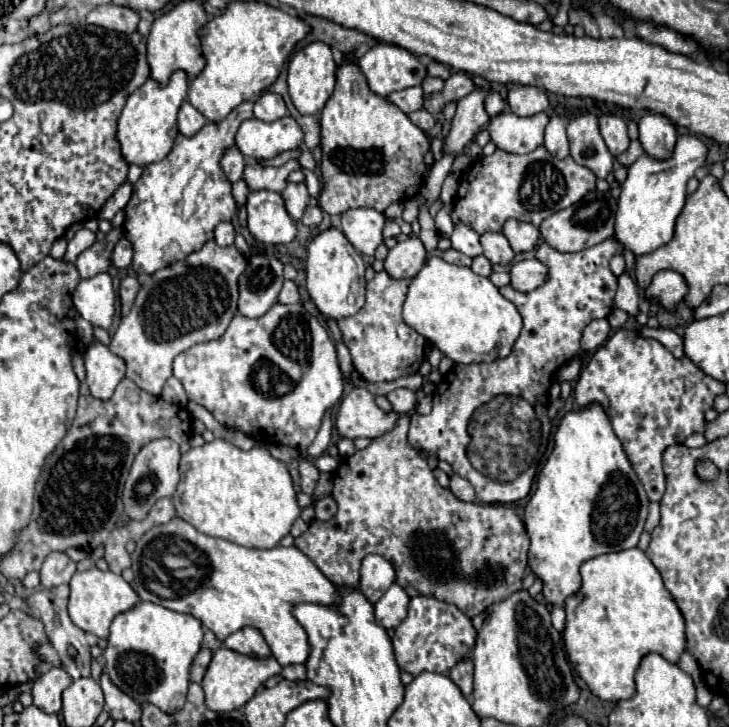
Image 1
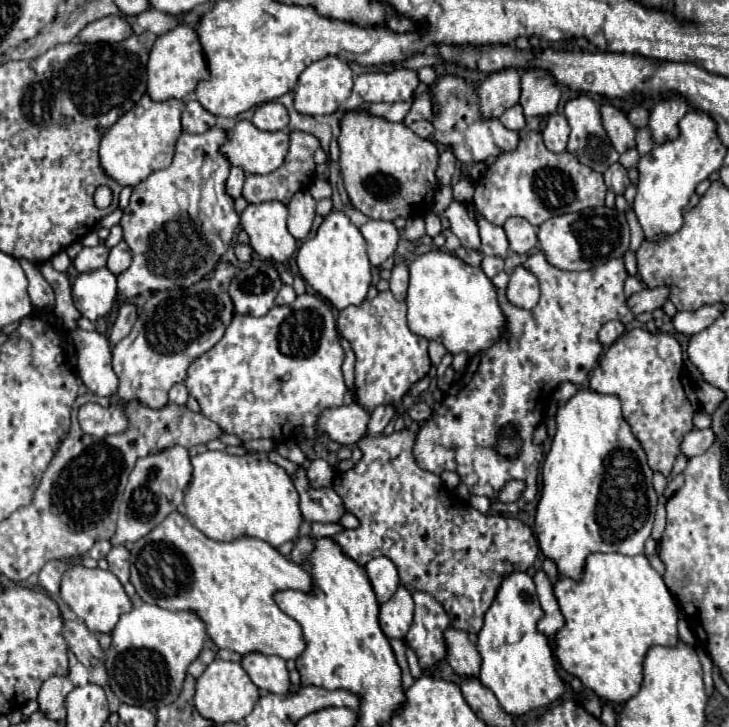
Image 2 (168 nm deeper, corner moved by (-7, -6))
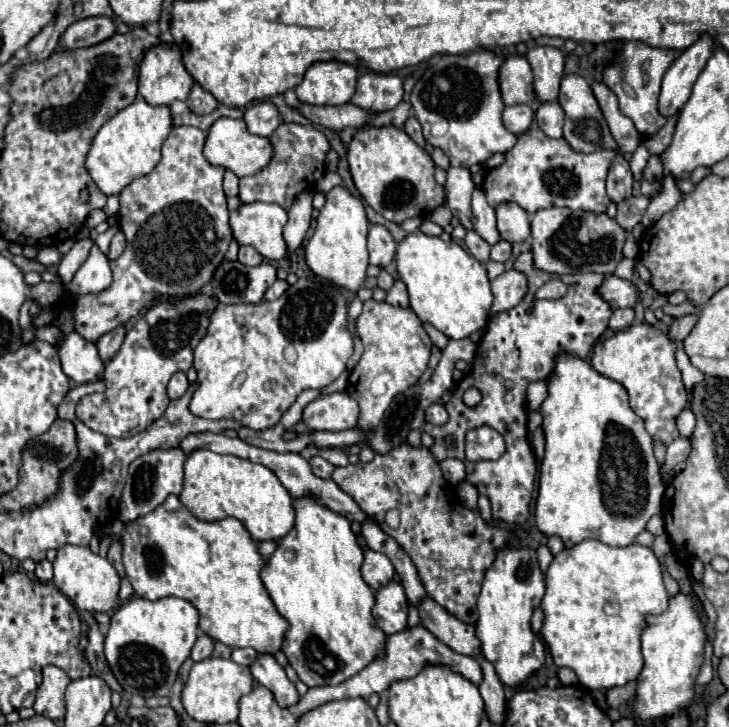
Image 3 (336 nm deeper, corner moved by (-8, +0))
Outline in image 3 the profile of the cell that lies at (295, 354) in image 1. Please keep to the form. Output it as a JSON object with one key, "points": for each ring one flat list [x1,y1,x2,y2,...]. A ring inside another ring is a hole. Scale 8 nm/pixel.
{"points":[[298,278,298,282,274,302,216,304,206,336,194,348,194,368,198,370,200,386,192,396,190,410,210,420,232,418,252,430,272,428,302,390,324,388,346,370,346,362,352,356,352,334,346,328,346,314,348,300,342,288,318,278],[288,344,294,346,296,356,284,356]]}

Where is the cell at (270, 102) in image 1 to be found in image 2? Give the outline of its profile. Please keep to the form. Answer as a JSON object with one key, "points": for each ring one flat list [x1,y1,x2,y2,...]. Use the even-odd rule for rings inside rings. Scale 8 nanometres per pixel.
{"points":[[267,102,255,110,253,124,259,130,269,130,269,132,285,130,289,124,289,114,281,102]]}

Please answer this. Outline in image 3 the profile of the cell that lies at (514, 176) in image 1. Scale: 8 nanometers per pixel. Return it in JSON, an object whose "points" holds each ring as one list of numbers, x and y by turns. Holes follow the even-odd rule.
{"points":[[530,128,524,136,518,136,516,146,506,152,506,162,486,172,484,192,492,208,502,202,516,202,528,214,550,206,566,206,572,210,602,214,611,203,604,182,616,156,616,150,598,150,590,154,576,152,564,138,552,140,544,136,540,128]]}

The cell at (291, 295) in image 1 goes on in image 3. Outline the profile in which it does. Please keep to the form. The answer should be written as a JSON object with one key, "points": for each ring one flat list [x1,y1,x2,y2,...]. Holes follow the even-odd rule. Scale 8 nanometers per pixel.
{"points":[[276,280,276,282,264,292,264,300,276,300,276,298,280,298,286,290,288,290,288,282]]}

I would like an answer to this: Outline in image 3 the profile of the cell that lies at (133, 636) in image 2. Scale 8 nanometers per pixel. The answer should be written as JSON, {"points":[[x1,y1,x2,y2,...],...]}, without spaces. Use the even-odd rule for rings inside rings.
{"points":[[135,596,112,614,104,654,126,694,142,694,144,698,168,696,178,668,190,656,196,634,198,612,188,600,176,596,146,600]]}

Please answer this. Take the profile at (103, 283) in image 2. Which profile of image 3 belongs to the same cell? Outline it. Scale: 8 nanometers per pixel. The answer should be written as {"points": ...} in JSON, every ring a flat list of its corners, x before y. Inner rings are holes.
{"points":[[94,244,88,254,88,260,78,268,72,282,64,290,70,296,90,294,90,292,94,294,94,292,102,292,110,284,112,284,110,262,108,262,106,254,102,254,100,248]]}

